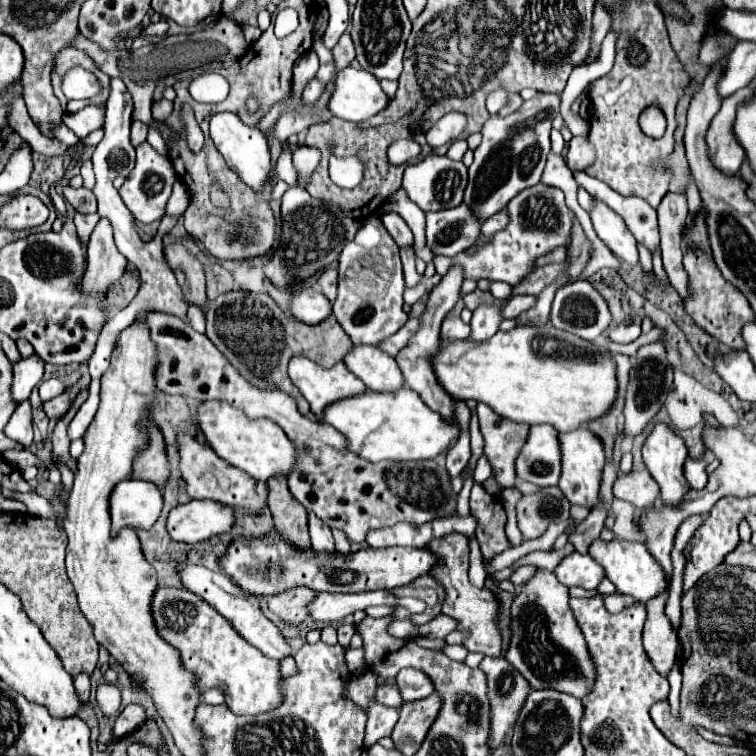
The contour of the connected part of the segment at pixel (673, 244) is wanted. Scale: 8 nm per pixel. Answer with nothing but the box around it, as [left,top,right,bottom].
[658,192,690,300]

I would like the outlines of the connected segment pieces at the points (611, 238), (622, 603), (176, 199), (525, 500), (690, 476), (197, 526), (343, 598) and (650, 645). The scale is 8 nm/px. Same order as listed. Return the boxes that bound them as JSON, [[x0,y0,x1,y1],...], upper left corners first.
[[590,200,638,264],[602,593,637,614],[166,180,190,216],[516,486,570,540],[684,458,708,488],[168,500,234,542],[310,590,404,620],[642,592,678,678]]

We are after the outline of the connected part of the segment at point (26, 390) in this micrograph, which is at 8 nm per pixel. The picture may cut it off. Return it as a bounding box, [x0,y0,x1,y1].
[12,356,44,406]

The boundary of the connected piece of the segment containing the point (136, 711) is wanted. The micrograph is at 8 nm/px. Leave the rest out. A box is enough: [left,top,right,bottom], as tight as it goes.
[114,704,146,738]

